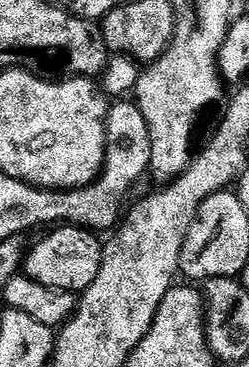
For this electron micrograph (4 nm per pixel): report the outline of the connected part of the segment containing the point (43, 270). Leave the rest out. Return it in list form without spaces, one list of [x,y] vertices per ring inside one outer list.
[[[59,225],[43,234],[47,233],[28,249],[21,267],[22,274],[41,285],[49,285],[49,289],[72,293],[86,291],[97,277],[103,260],[104,244],[100,236],[86,227],[74,225]]]

